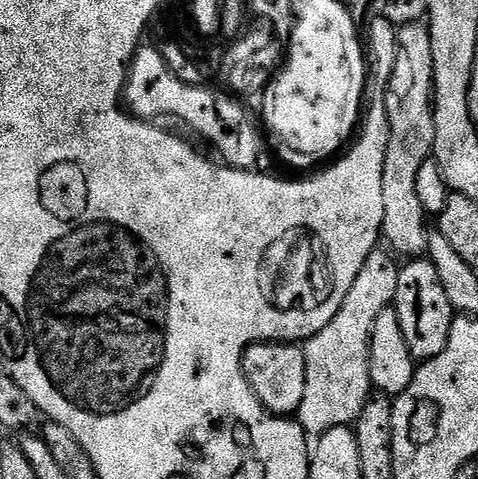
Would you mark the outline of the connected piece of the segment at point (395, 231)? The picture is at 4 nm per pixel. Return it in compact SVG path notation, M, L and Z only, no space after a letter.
M412 20L396 30L396 61L394 74L390 74L388 88L384 91L384 105L388 115L388 145L382 170L382 214L384 215L383 239L387 247L397 253L405 252L405 257L416 258L427 249L429 225L424 225L426 213L418 198L418 170L422 162L432 155L434 146L434 114L432 113L432 75L434 74L434 50L430 50L430 30L427 23Z

